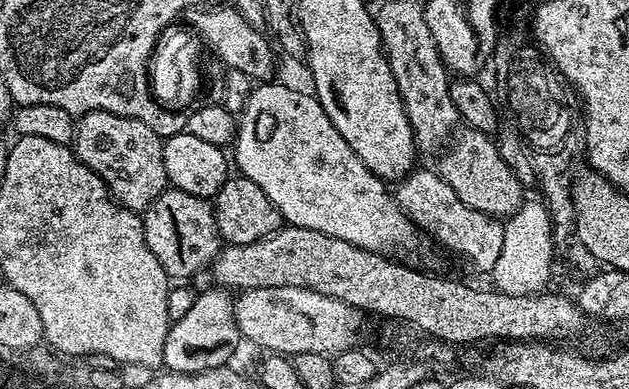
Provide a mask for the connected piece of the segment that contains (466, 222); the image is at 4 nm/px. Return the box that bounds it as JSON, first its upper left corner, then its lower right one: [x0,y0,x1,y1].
[393,169,503,272]

